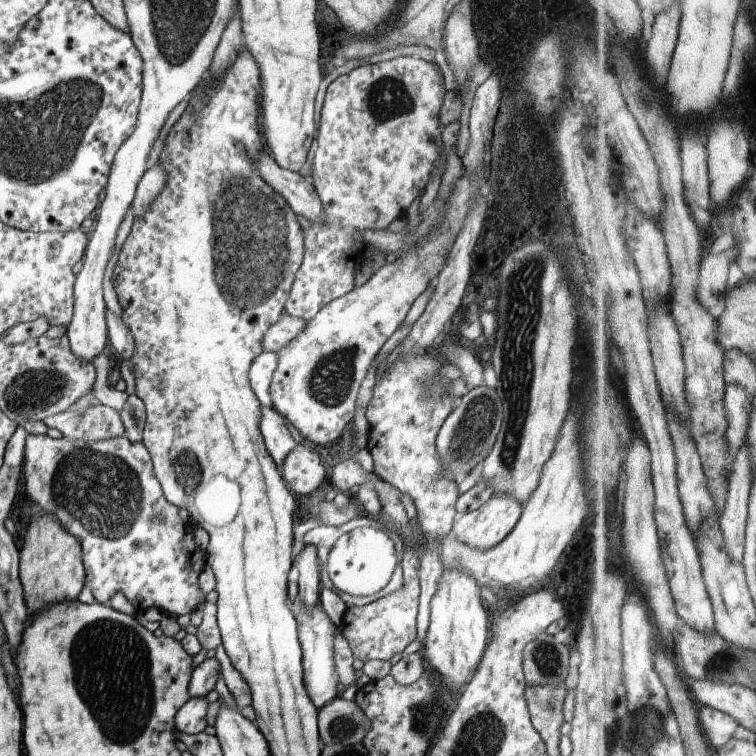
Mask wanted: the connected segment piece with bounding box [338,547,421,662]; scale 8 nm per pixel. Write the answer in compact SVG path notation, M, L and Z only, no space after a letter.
M411 547L404 549L401 561L404 577L402 590L383 596L366 606L352 606L346 609L338 629L350 644L354 659L360 659L362 662L372 659L389 661L394 654L402 653L417 637L417 610L421 588L418 578L420 560L416 553Z

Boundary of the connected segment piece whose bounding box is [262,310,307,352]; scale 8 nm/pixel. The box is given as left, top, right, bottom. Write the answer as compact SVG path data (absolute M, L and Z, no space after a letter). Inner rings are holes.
M285 310L280 320L266 332L266 336L262 338L262 348L264 351L277 352L282 350L284 346L288 346L294 338L298 338L303 330L306 330L304 319L290 316Z

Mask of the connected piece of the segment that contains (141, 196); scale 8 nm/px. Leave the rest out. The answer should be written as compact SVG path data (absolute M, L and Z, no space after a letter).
M160 164L154 165L143 174L137 184L132 203L135 218L140 218L148 210L150 202L162 192L162 188L166 186L166 178L168 178L168 172L162 170Z

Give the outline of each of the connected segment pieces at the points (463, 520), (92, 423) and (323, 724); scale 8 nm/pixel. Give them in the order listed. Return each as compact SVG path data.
M493 494L477 510L457 515L452 534L473 548L488 550L512 532L522 507L510 494Z
M94 402L84 412L68 409L43 421L49 429L59 430L64 437L73 441L99 441L125 434L118 411L100 402Z
M337 696L325 705L317 715L320 742L327 748L336 743L362 744L370 724L370 720L356 701L346 700L342 696Z

